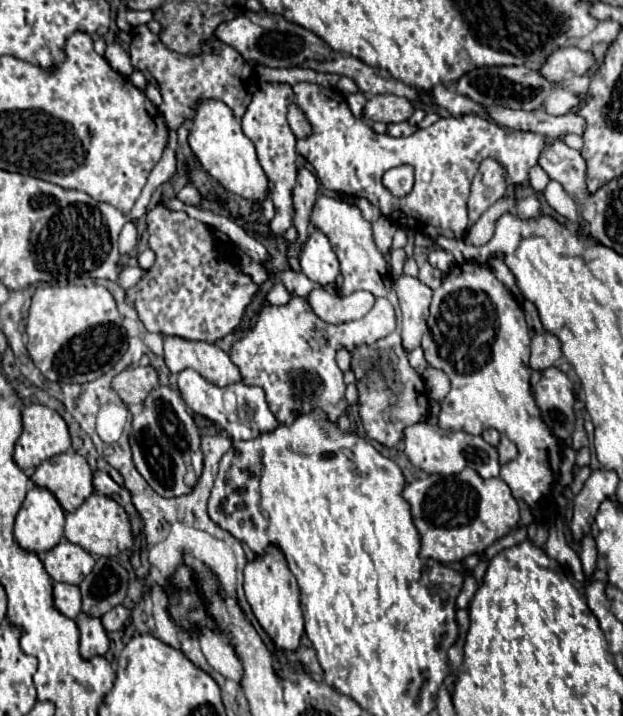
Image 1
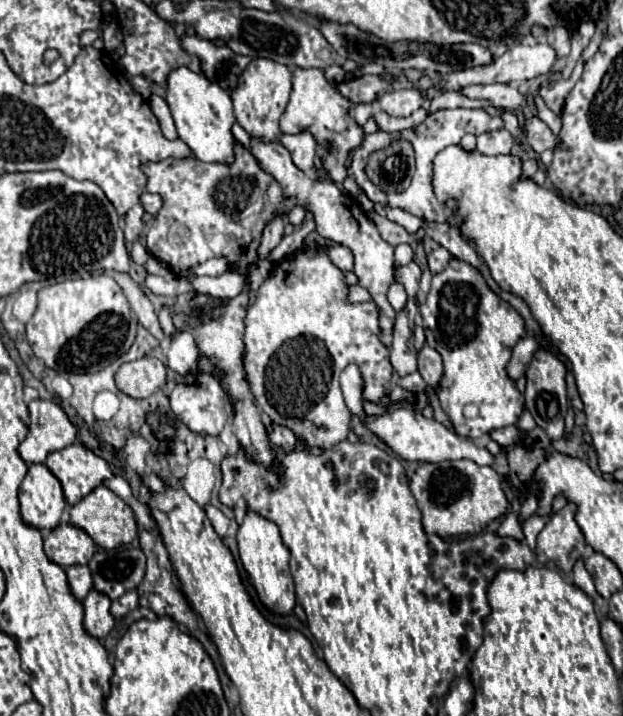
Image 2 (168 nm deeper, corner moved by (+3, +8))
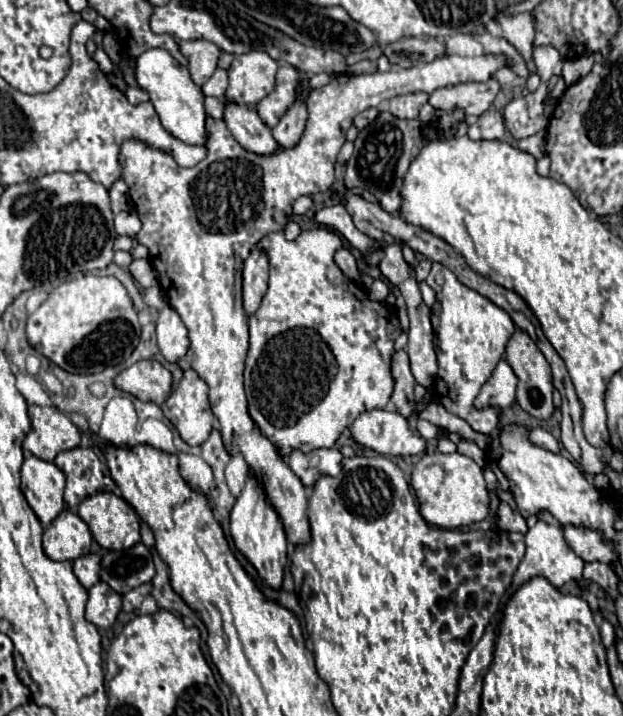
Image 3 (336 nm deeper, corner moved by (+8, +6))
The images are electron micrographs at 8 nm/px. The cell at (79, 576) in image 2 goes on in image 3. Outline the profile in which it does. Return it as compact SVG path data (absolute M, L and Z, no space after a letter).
M87 553L85 557L79 557L77 561L73 561L73 571L81 581L81 585L87 589L99 581L97 569L101 569L101 555L97 553Z

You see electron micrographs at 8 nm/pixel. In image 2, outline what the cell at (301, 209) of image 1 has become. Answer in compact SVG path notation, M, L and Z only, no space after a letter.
M310 133L282 135L280 143L290 151L292 161L300 171L312 171L316 167L316 141Z

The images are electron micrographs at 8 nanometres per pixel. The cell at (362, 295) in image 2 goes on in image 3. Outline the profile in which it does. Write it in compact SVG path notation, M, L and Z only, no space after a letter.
M375 279L369 289L369 299L373 301L385 301L389 295L389 285L383 279Z

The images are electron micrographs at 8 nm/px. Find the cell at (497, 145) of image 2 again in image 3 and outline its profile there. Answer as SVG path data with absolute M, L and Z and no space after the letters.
M489 109L489 113L481 113L473 123L469 123L467 135L471 139L503 139L505 137L505 123L499 111Z

